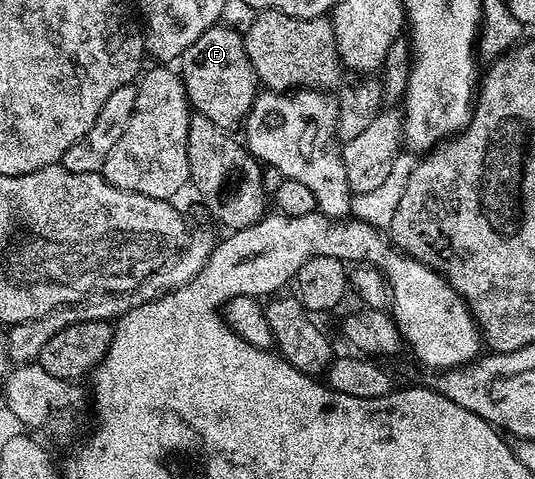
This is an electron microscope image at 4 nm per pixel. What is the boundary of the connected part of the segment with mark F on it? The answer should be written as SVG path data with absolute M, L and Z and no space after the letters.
M225 23L211 25L202 36L180 56L178 72L184 83L189 106L218 127L232 131L243 126L258 92L258 78L246 55L241 30L231 29Z

